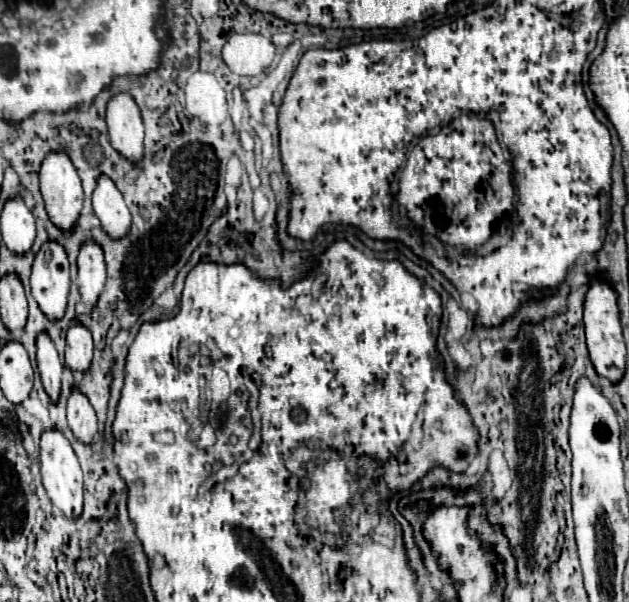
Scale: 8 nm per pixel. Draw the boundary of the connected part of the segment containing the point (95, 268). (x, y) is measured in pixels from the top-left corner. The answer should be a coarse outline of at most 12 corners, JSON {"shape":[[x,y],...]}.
{"shape":[[80,247],[76,283],[92,307],[106,283],[104,251]]}

